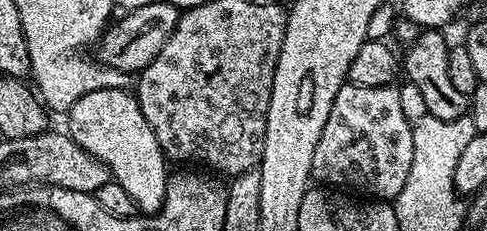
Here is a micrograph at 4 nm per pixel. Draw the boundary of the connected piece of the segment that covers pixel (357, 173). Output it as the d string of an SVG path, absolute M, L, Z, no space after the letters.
M349 83L340 87L336 99L330 104L327 122L314 143L314 153L308 162L311 175L318 180L315 182L326 187L341 187L346 191L359 189L362 193L371 193L374 199L396 199L400 195L408 179L408 171L412 171L414 131L411 118L406 118L402 97L394 88L393 84L360 87Z

